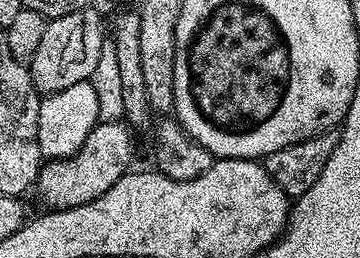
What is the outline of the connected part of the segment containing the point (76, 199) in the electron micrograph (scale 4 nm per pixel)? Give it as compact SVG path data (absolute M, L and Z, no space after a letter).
M100 121L85 139L85 145L68 159L44 162L39 170L37 192L51 209L85 205L105 193L118 179L132 170L135 139L132 128L123 121Z

